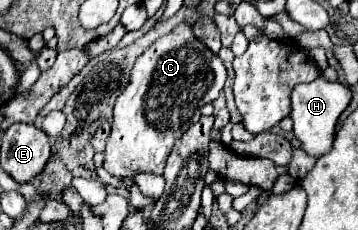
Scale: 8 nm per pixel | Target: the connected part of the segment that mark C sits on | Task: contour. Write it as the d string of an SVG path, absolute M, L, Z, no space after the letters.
M180 24L170 34L158 38L134 64L132 78L126 90L114 104L112 132L108 136L108 144L104 150L104 170L108 170L114 178L134 178L136 174L162 174L166 166L166 158L174 146L174 142L200 120L200 108L218 98L222 86L226 82L226 68L222 60L210 52L200 40L194 38L190 24Z

